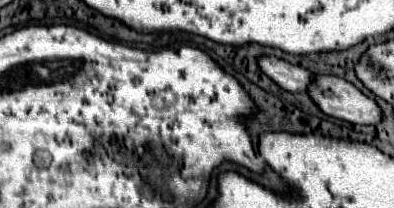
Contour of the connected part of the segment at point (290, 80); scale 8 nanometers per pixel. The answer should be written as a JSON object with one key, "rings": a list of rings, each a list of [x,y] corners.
{"rings":[[[265,56],[259,58],[259,66],[261,70],[275,82],[279,84],[283,90],[287,92],[307,92],[309,86],[313,84],[313,74],[301,66],[293,66],[285,60],[273,58],[273,56]]]}

